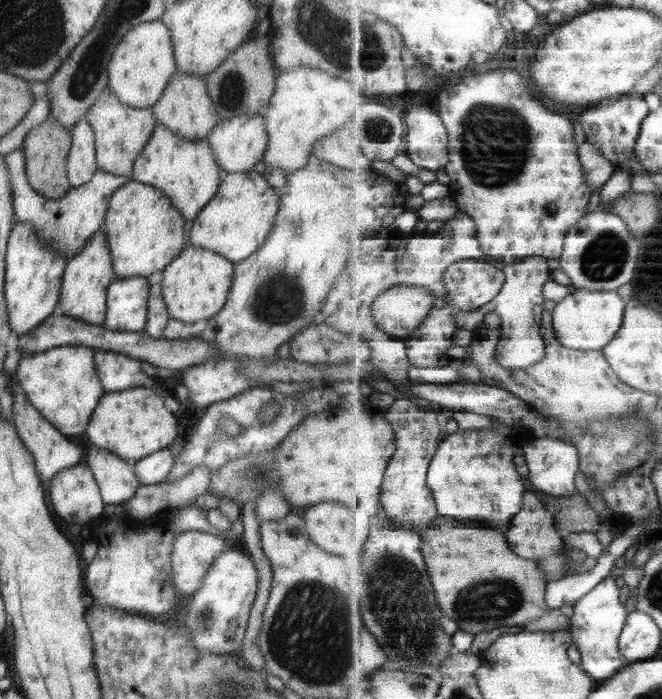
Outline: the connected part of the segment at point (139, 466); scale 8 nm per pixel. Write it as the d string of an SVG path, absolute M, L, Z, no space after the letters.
M164 448L142 460L132 463L136 476L142 485L160 484L174 466L174 456L168 448Z

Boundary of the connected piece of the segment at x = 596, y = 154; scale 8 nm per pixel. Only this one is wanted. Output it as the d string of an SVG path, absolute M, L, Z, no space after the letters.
M590 141L581 145L580 156L587 172L587 178L593 186L593 191L596 188L604 188L617 171L616 165L606 158L604 151L597 144Z

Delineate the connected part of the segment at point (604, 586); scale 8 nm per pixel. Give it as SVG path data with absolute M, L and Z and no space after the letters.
M612 573L588 596L585 596L575 608L571 631L582 656L582 667L599 683L606 682L622 671L627 663L621 649L621 638L631 613L625 602L625 586L621 579Z

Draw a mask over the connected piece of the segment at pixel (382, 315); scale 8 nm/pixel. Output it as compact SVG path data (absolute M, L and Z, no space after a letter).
M420 285L392 286L376 298L373 315L380 330L396 339L407 339L435 309L436 294Z

